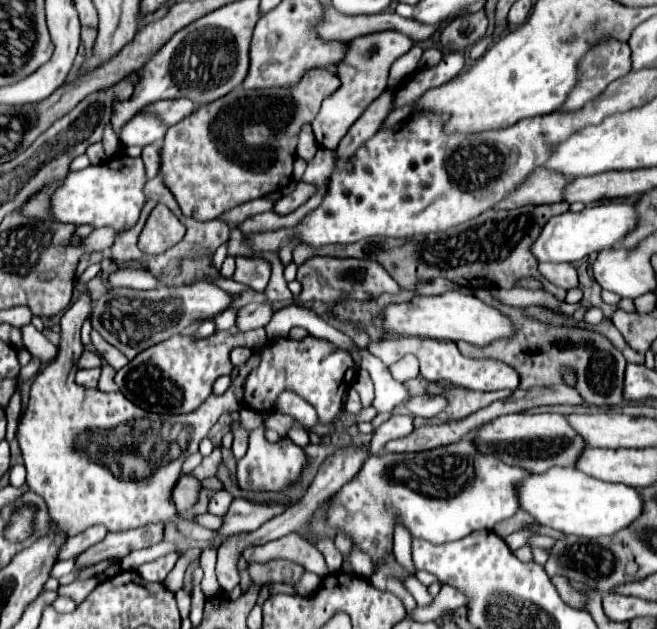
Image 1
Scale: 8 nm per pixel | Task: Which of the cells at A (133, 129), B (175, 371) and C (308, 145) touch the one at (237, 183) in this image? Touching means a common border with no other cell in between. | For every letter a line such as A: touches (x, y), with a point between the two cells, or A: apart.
A: touches (164, 135)
B: apart
C: touches (297, 136)

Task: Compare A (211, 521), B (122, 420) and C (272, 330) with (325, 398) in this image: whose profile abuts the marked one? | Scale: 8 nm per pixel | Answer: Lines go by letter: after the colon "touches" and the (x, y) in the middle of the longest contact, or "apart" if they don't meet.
A: apart
B: touches (245, 377)
C: touches (335, 347)

